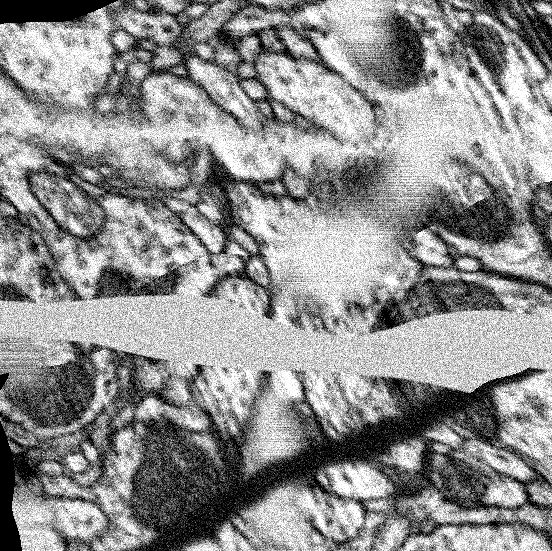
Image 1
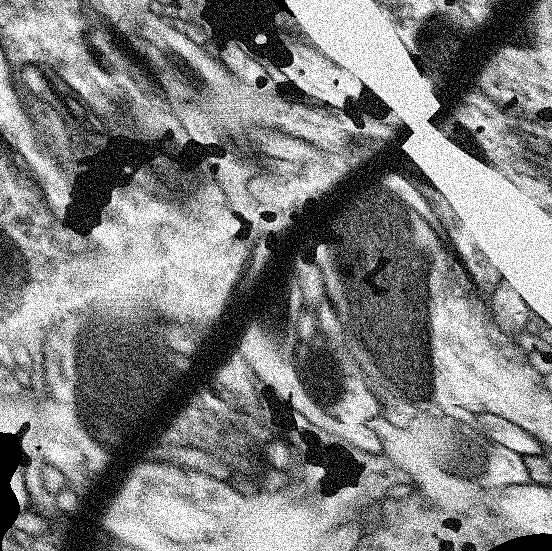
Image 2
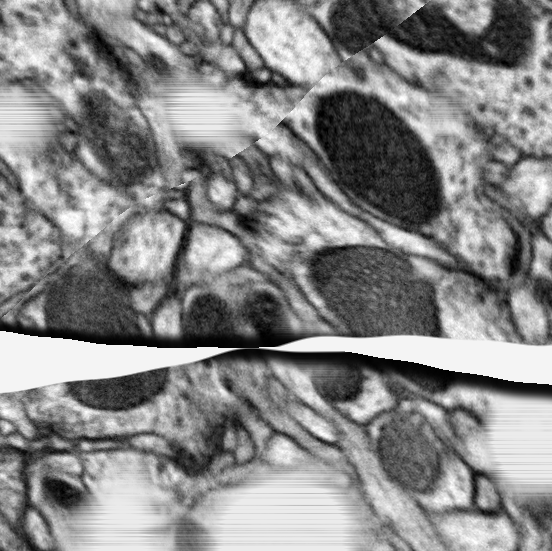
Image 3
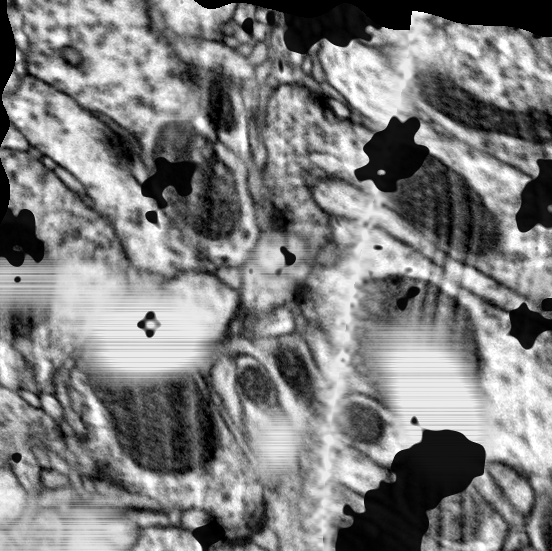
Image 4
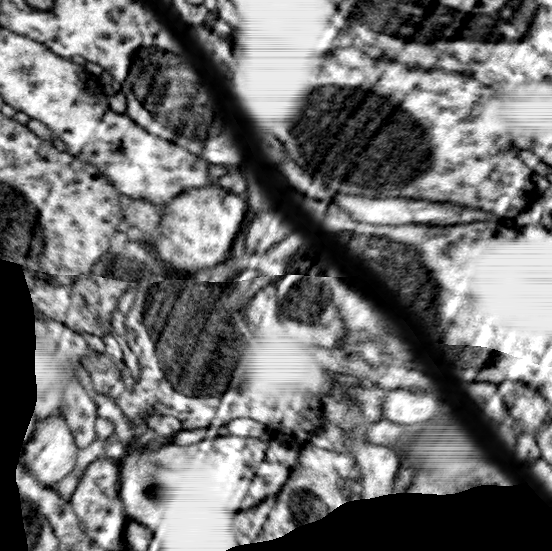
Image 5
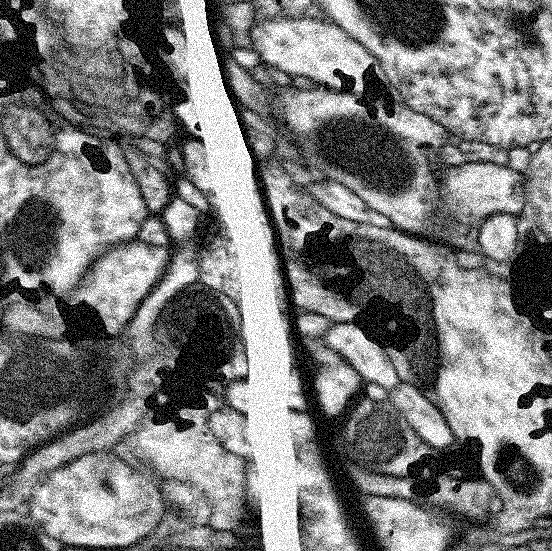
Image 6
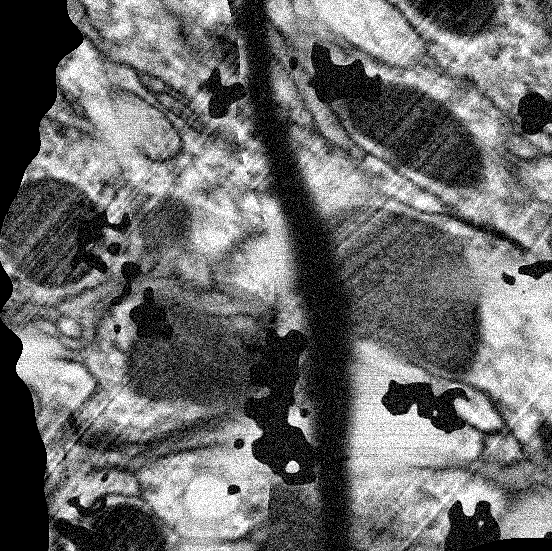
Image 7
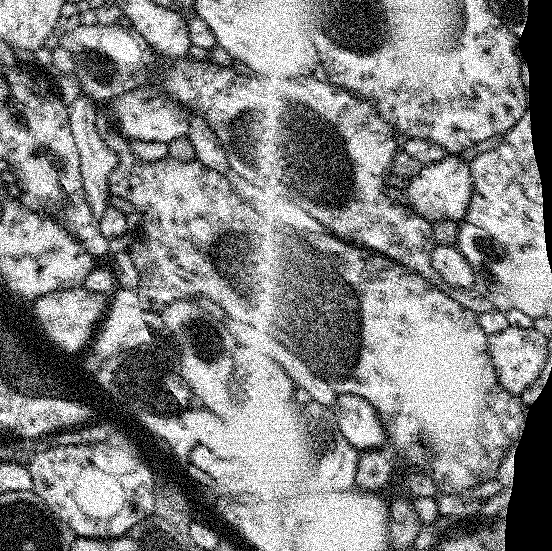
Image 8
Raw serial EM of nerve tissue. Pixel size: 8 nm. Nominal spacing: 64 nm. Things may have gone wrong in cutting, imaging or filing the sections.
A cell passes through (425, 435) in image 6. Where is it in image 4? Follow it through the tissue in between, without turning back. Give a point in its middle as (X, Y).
(522, 494)

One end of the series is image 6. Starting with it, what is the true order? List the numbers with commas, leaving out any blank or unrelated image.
6, 1, 7, 8, 2, 3, 5, 4

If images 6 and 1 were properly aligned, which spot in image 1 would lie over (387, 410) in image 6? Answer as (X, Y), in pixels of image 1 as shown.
(460, 459)

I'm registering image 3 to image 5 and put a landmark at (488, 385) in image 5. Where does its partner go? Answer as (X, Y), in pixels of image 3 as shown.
(441, 409)

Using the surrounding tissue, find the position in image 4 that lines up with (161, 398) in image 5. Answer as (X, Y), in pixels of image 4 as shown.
(111, 463)

